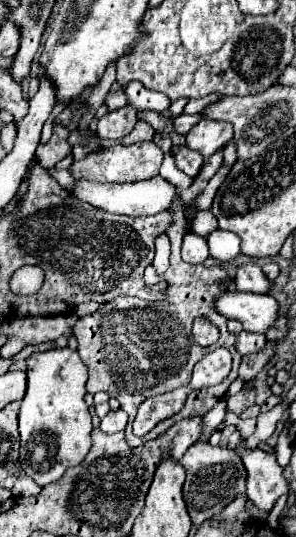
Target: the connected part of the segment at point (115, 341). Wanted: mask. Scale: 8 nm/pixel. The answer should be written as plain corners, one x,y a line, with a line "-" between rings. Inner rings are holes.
179,198
173,202
173,206
169,206
167,212
173,214
173,226
169,226
169,234
167,234
169,242
171,242
171,266
167,268
167,272
163,272
163,276
159,276
153,266
147,266
145,276
143,276
145,284
157,284
161,280
167,282
165,302
145,302
141,298
121,296
121,298
115,298
113,302
101,304
99,310
97,310
97,342
93,342
93,338
89,338
89,316
79,318
73,326
73,336
79,342
77,350
81,354
81,360
89,368
87,392
97,394
101,390
101,392
115,394
121,408
129,414
129,426
127,426
129,446
141,446
141,444
145,444
153,438
159,438
167,430
165,426
159,426
153,432
149,432
147,436
137,438
131,432
131,424
133,424
133,418
137,414
137,408
147,398
153,398
157,394
165,394
169,390
175,390
179,386
189,384
193,366
205,354
213,352
219,346
225,346
233,354
233,370
231,370
229,378
223,380
221,384
217,384
215,388
201,388
201,390
191,392
183,410
177,412
175,416
167,418
167,420
179,422
181,418
187,418
187,416
191,418
191,416
207,414
227,394
227,388
237,378
237,368
241,364
241,354
235,348
237,338
227,332
227,320
221,314
217,316
211,308
213,302
215,302
215,296
225,290
217,282
227,276
227,268
225,266
207,268
203,264
201,266
191,266
191,264
183,262
181,260
181,242
183,242
183,236
187,230
-
199,316
213,322
221,332
219,342
209,346
209,348
197,346
193,342
193,336
191,336
191,324

